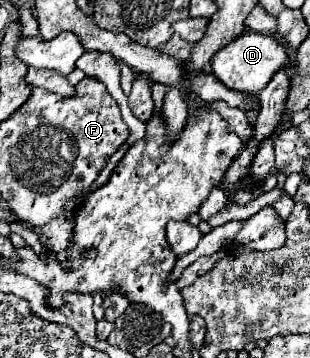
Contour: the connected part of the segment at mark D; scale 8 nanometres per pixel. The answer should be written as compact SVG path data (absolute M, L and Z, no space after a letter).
M247 31L241 37L237 37L235 41L231 41L227 47L219 49L219 53L213 55L211 59L211 67L213 67L213 75L217 79L223 81L225 87L229 89L237 89L243 93L253 93L257 95L273 77L275 71L287 67L289 57L283 49L283 45L273 39L271 35L261 35L255 31Z

